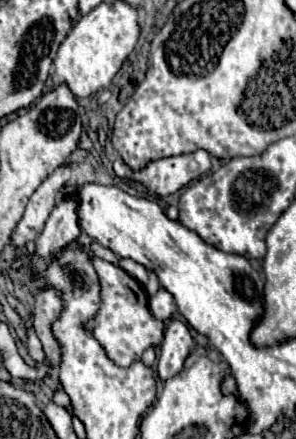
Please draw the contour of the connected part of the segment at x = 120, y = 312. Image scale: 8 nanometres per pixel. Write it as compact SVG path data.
M92 257L90 261L100 279L100 309L90 321L86 321L86 329L102 345L110 361L114 361L118 367L130 367L148 347L158 347L162 343L164 323L150 313L148 295L142 283L138 283L118 265L104 259Z

